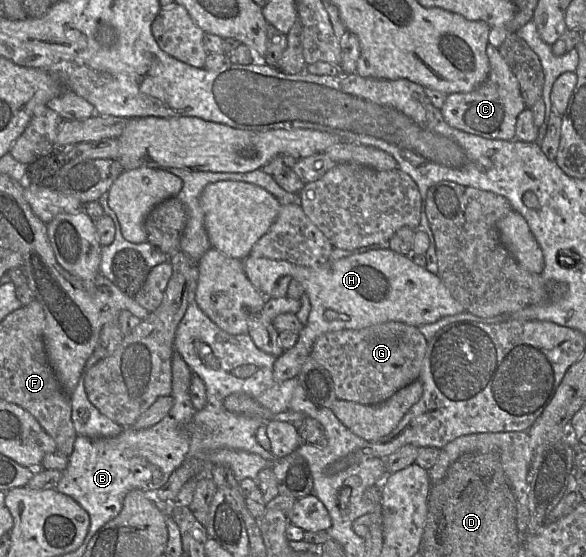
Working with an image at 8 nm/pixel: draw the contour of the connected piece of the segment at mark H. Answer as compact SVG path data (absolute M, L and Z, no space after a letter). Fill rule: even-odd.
M389 248L353 254L327 261L318 267L304 267L285 260L251 255L242 262L246 276L263 296L270 297L277 280L290 276L303 286L310 300L308 321L299 333L296 344L285 350L274 363L273 379L278 383L297 377L315 341L324 333L359 330L389 321L419 327L465 311L436 274L414 264L409 255L398 254Z

